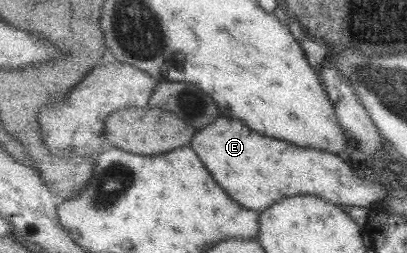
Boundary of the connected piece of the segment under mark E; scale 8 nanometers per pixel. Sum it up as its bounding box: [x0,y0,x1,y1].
[192,118,389,212]

